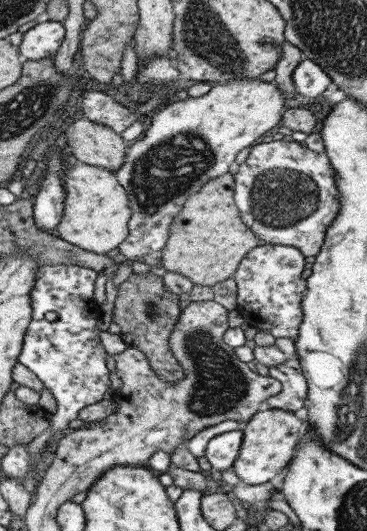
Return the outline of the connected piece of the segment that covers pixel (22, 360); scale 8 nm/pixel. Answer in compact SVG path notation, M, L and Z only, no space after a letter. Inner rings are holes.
M40 265L35 270L35 279L29 292L29 301L31 308L30 322L27 324L25 333L23 334L22 346L17 356L17 363L26 367L33 372L40 380L43 388L46 388L52 396L52 400L56 403L56 412L51 415L49 428L54 433L54 438L50 438L45 442L43 449L47 453L51 451L53 445L59 437L67 431L68 422L76 418L77 412L94 404L103 398L103 394L110 388L110 380L108 379L108 369L104 364L106 352L102 348L99 339L99 330L96 327L96 320L99 317L99 305L92 299L92 290L94 286L94 278L97 272L84 268L81 265ZM46 312L54 312L56 318L53 321L46 320L44 314Z

